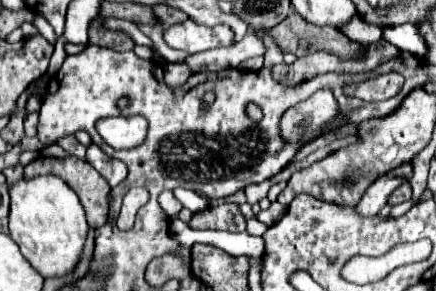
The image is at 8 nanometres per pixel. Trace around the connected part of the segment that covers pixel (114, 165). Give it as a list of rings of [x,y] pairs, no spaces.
[[[92,142],[92,144],[88,146],[88,150],[86,150],[86,162],[90,162],[90,164],[98,170],[98,174],[100,174],[112,188],[118,186],[118,184],[126,178],[126,174],[128,174],[124,162],[110,158],[110,156],[104,154],[102,148],[98,148],[94,142]]]

